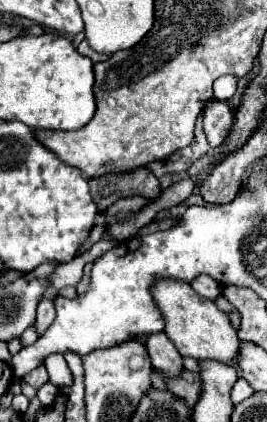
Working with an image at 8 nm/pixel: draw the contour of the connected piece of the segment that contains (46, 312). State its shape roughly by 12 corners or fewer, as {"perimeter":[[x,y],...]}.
{"perimeter":[[53,300],[37,307],[35,329],[41,337],[56,317]]}

